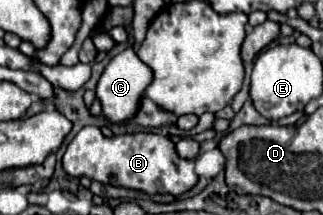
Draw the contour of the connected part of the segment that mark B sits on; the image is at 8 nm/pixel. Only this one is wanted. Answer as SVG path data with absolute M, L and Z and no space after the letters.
M86 126L76 134L76 138L66 148L62 166L70 176L76 178L88 176L90 180L98 180L102 184L136 188L146 192L148 196L152 194L180 196L198 182L198 176L194 172L194 160L180 158L176 154L174 142L168 136L152 132L136 132L106 138L100 132L100 128Z

